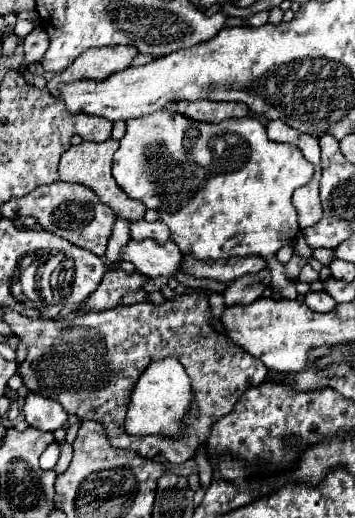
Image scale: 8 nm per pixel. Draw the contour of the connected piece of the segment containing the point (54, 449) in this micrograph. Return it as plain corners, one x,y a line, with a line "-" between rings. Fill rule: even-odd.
54,442
54,444
50,444
50,446
46,448
46,452
40,456
40,468
52,470
52,468
56,466
58,456
60,456
60,448
58,448
58,442

